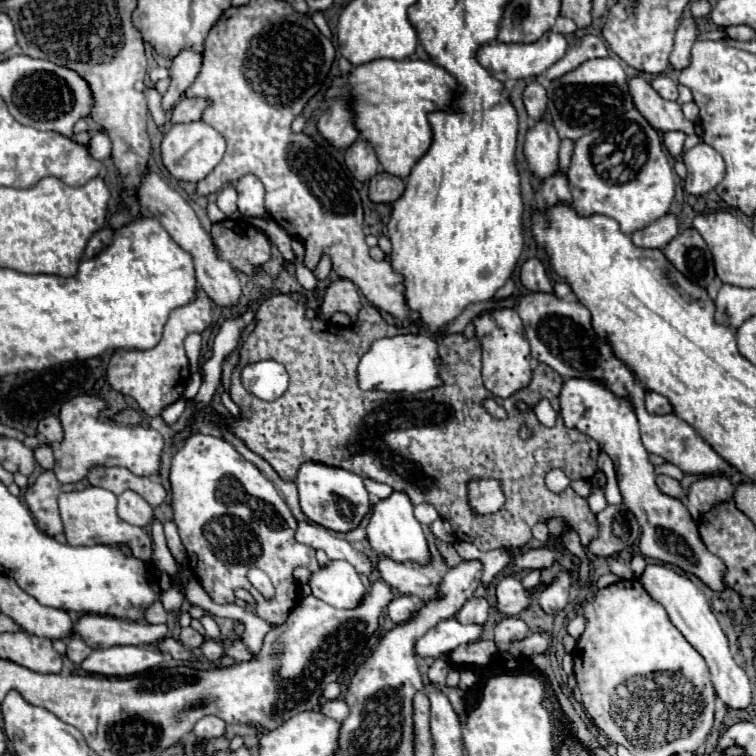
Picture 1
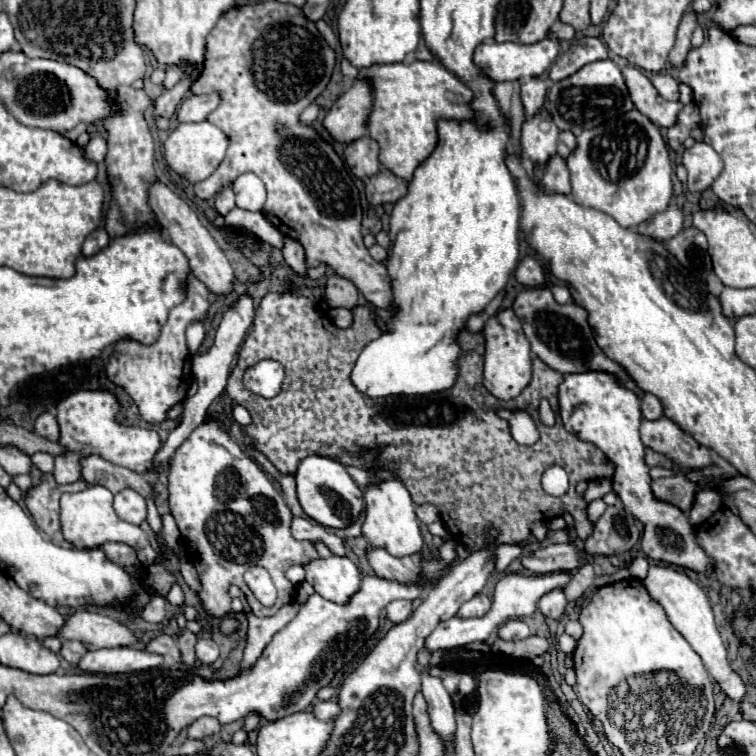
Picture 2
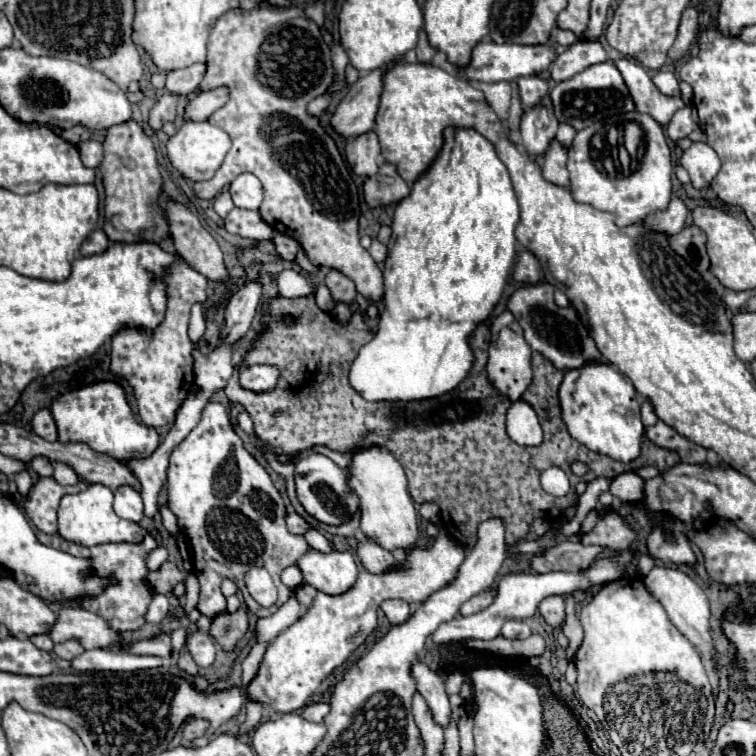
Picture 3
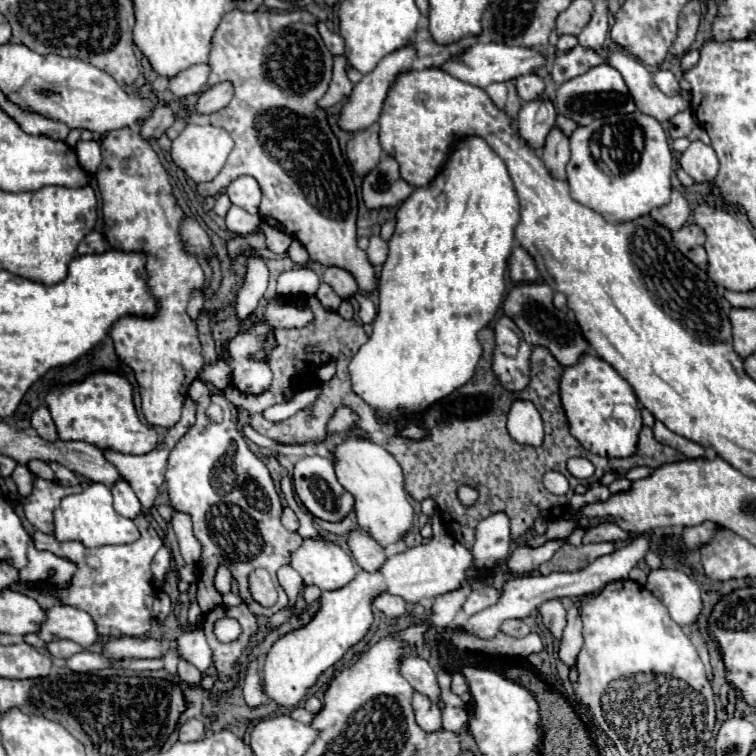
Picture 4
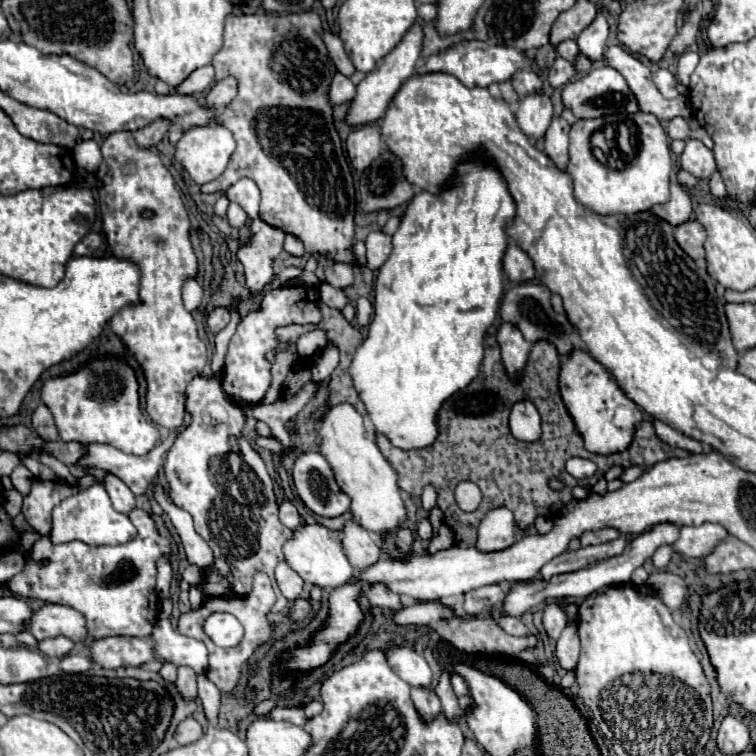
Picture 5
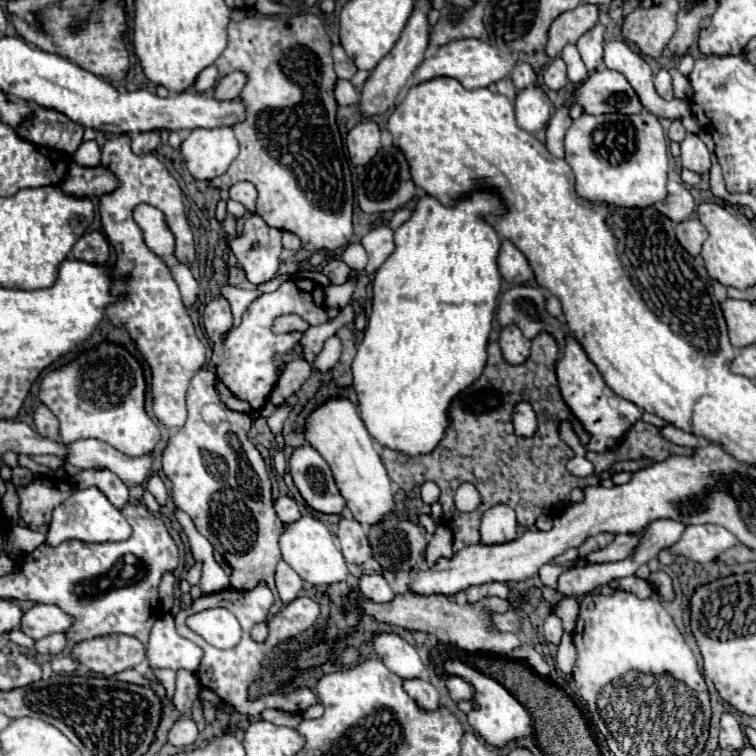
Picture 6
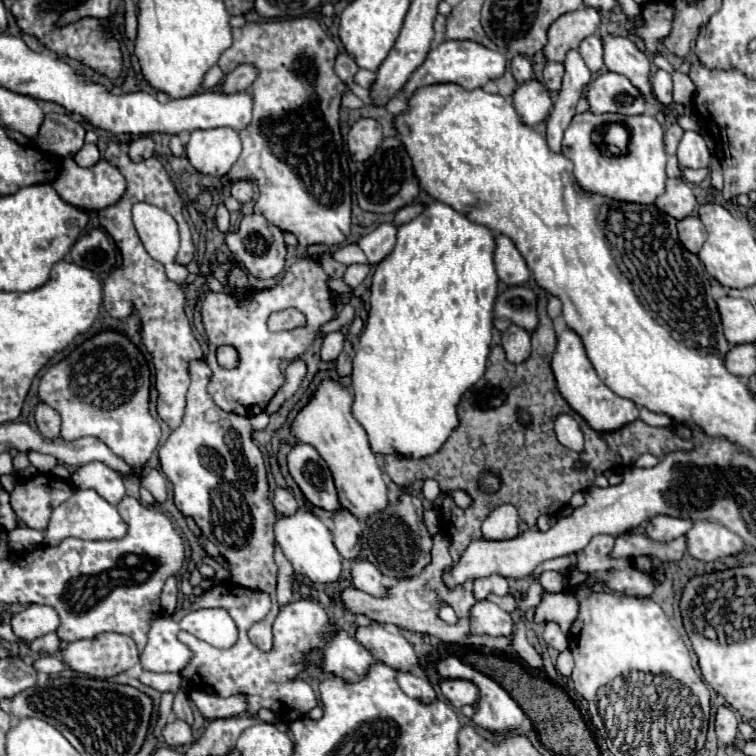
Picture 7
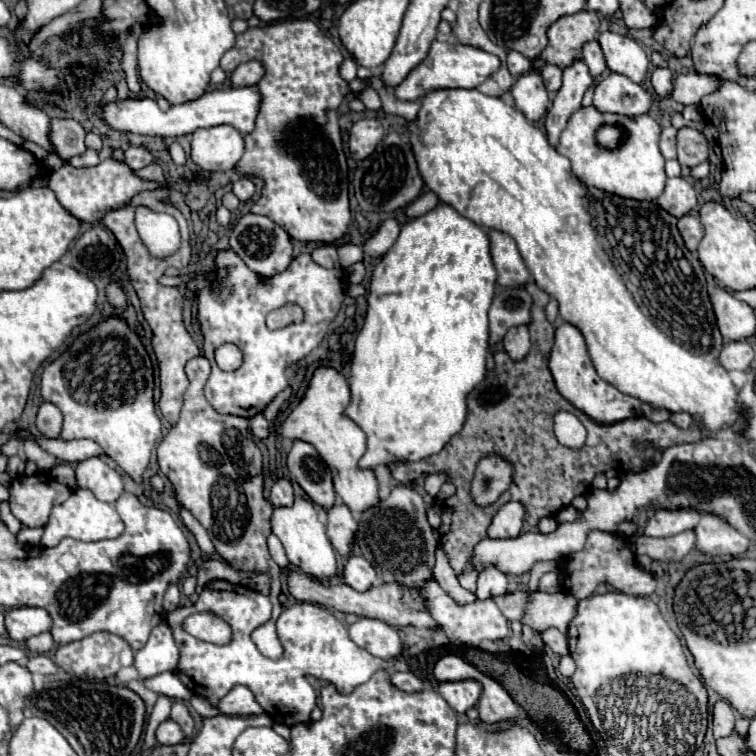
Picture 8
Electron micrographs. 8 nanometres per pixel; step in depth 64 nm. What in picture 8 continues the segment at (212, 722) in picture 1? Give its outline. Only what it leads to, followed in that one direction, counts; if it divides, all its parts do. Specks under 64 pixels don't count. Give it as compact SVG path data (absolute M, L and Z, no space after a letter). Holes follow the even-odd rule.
M166 720L158 726L156 730L156 740L158 744L178 744L182 740L182 732L180 732L180 726L172 720Z

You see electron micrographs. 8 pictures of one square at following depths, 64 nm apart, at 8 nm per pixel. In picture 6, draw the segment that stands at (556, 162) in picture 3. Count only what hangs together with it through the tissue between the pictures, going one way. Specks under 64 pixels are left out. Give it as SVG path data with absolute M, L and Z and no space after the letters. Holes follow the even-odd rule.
M560 106L546 126L546 146L554 156L564 158L564 134L570 128L570 106Z

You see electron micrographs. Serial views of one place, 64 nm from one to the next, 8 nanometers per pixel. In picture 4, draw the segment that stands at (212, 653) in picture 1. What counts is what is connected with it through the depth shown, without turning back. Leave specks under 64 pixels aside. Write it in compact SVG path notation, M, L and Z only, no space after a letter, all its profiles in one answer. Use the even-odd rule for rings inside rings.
M200 630L182 632L174 642L176 642L176 652L182 660L194 664L200 672L208 670L208 666L212 664L212 650Z

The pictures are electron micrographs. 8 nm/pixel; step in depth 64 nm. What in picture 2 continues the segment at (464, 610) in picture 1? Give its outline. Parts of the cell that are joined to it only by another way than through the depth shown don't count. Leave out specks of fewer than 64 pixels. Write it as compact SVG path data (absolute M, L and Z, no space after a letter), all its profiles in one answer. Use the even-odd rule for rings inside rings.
M476 594L472 600L464 602L458 610L460 618L472 618L472 616L482 616L490 608L492 600L486 594Z

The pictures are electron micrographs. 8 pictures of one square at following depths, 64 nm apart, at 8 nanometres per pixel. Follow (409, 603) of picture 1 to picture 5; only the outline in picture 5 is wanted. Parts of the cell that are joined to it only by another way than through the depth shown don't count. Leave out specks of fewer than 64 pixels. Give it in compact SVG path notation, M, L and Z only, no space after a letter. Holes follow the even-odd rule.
M376 582L376 584L370 584L366 586L366 598L372 606L380 606L380 608L390 608L390 610L396 610L402 606L400 602L400 596L394 594L386 584L382 582Z

